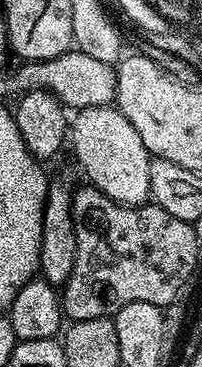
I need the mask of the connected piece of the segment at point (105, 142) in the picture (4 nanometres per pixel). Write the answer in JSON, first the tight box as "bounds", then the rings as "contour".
{"bounds":[71,105,151,206],"contour":[[[116,105],[92,106],[76,111],[71,118],[73,154],[86,174],[88,185],[124,206],[139,206],[150,201],[151,155],[139,132],[131,128],[127,116]]]}

